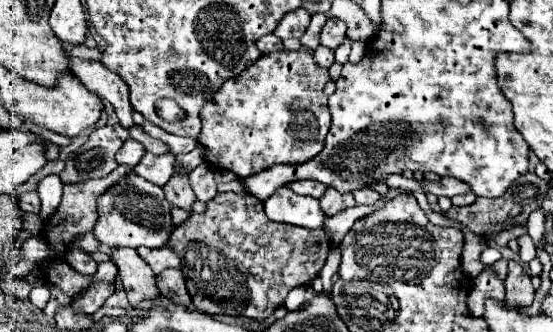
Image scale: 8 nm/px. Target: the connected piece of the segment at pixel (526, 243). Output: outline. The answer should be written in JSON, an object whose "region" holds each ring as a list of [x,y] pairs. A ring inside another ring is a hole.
{"region":[[[521,235],[517,241],[519,241],[521,261],[523,261],[523,263],[529,263],[529,261],[535,257],[535,245],[533,245],[531,237],[529,237],[529,235]]]}

